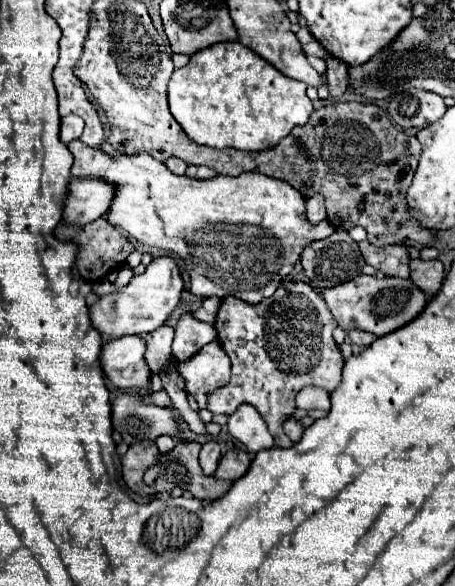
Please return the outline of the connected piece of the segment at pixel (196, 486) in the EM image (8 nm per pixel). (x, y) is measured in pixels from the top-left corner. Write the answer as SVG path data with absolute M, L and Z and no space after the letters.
M177 441L169 453L161 453L157 463L147 469L145 483L153 485L157 477L167 477L171 483L193 493L197 499L213 501L223 497L233 483L205 475L197 461L199 451L199 441Z

